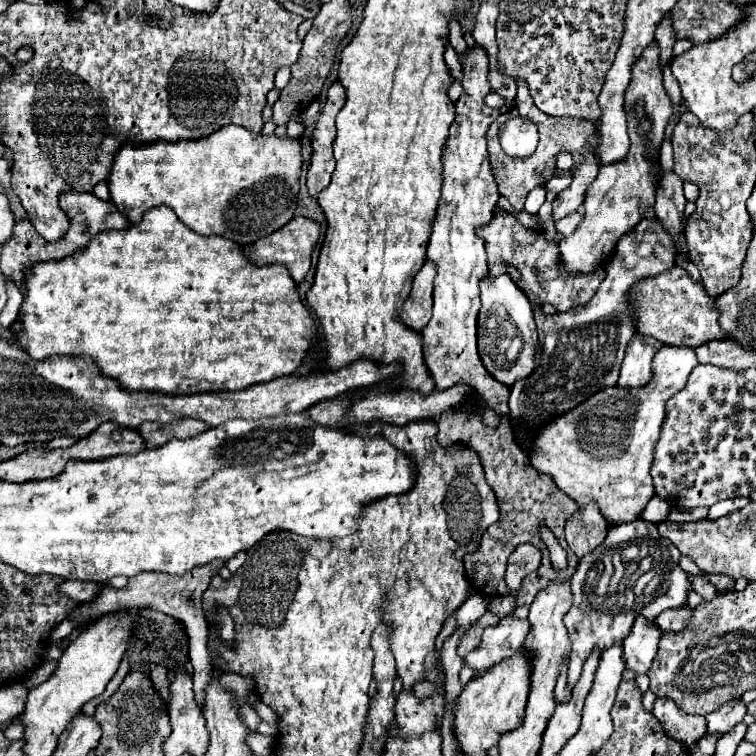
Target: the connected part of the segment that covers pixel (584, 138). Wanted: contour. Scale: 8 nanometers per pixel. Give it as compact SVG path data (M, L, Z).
M516 80L518 84L518 94L516 94L516 102L512 106L510 112L502 114L504 118L508 116L526 116L530 118L536 126L538 126L538 132L540 132L540 142L538 142L538 148L532 156L528 158L512 158L502 152L502 146L500 146L500 140L498 140L498 128L502 122L494 122L490 124L488 128L488 134L486 134L486 140L488 140L488 152L490 152L490 164L494 168L494 176L498 178L498 190L502 196L508 198L508 202L512 204L512 208L516 210L522 210L524 208L524 198L528 196L528 192L536 186L544 186L544 182L548 182L548 178L552 178L552 174L556 172L556 156L566 150L566 152L574 152L574 150L580 150L580 146L584 146L588 142L590 136L594 136L596 132L596 122L594 120L588 120L588 118L552 118L544 112L540 112L536 108L536 104L532 102L532 96L530 96L530 90L528 90L528 84L524 80Z

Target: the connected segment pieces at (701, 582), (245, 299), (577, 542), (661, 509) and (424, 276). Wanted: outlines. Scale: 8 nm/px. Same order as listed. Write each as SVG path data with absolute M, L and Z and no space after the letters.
M690 576L690 580L692 580L694 590L696 590L704 600L712 600L712 598L716 596L714 584L710 584L706 578L702 578L702 576Z
M156 206L156 208L148 210L148 212L144 214L142 222L138 222L138 224L132 224L132 226L128 226L128 228L124 228L124 230L106 230L104 234L98 234L98 236L92 238L92 242L90 242L84 250L80 250L78 254L72 254L72 256L68 256L68 258L62 258L62 260L40 262L38 266L32 266L30 270L24 270L24 282L22 282L22 284L24 284L24 292L22 292L24 298L22 298L22 304L20 304L20 310L18 310L18 320L16 320L16 324L20 326L20 330L14 330L14 326L10 328L10 330L14 332L12 344L18 344L20 348L24 348L34 360L44 360L44 358L50 358L50 356L56 356L56 354L60 354L60 356L90 356L104 376L108 376L108 378L112 376L112 380L116 380L116 382L118 382L124 390L128 390L128 392L198 394L198 392L218 392L218 390L240 390L240 388L252 386L252 384L248 384L248 382L260 384L260 382L270 382L270 380L280 378L280 376L288 376L288 374L292 374L292 372L298 368L298 364L302 362L304 354L310 350L310 346L312 346L312 342L314 342L314 334L316 334L314 320L312 320L312 316L308 314L308 310L302 306L300 296L298 296L298 292L296 292L296 282L290 278L288 270L286 270L282 264L266 264L266 266L260 268L260 266L250 264L250 262L244 258L244 254L240 254L240 252L242 252L242 248L240 248L236 242L232 242L232 240L228 240L228 238L220 238L220 236L200 236L200 234L196 234L194 230L190 230L188 226L184 226L168 206Z
M588 504L580 508L568 522L566 522L566 542L570 550L582 558L584 554L592 552L604 538L606 538L606 520L598 512L596 504Z
M654 496L650 502L648 502L648 506L644 508L644 512L642 512L642 520L648 520L648 522L664 522L666 520L666 514L668 514L668 510L670 510L670 506L662 500L662 498L658 498L658 496Z
M426 262L414 278L412 292L400 312L402 322L412 330L422 330L432 316L432 282L436 278L436 266Z

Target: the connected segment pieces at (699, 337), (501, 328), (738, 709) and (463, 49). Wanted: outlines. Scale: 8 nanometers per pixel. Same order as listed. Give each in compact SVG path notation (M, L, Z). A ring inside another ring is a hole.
M678 266L670 268L668 272L646 278L640 284L632 286L632 300L636 312L636 330L640 334L652 336L660 342L672 346L702 346L714 338L724 338L724 330L718 322L718 310L712 296L704 290L702 282L690 278L690 274Z
M508 274L490 276L480 280L480 314L478 314L478 350L486 370L502 384L512 386L516 380L526 378L534 368L534 352L538 350L538 334L532 318L528 298L516 288Z
M740 700L728 702L720 710L716 710L716 712L712 712L712 714L706 716L706 734L704 736L730 732L736 724L742 722L744 714L746 714L746 704L742 704Z
M455 18L450 20L449 42L458 54L464 54L468 51L467 44L463 39L462 28Z

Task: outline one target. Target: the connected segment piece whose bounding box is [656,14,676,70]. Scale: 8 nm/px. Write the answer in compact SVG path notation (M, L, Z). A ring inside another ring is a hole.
M666 14L664 20L660 22L660 26L656 28L656 44L660 48L660 68L664 70L664 66L668 64L668 60L672 58L672 46L674 46L676 38L670 26L670 16Z

